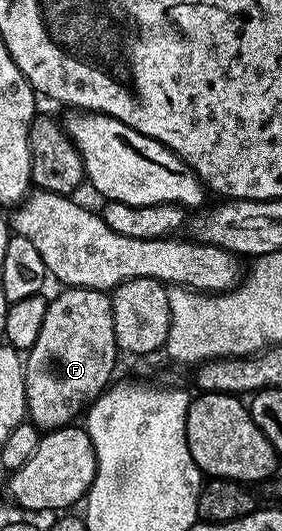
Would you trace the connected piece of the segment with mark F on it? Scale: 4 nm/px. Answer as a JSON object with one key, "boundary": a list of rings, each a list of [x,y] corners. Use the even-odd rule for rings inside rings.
{"boundary":[[[70,288],[61,290],[57,297],[48,301],[39,338],[27,351],[25,362],[25,410],[28,419],[38,429],[52,430],[74,423],[89,405],[110,387],[109,379],[117,368],[119,349],[116,344],[111,299],[100,288]]]}

